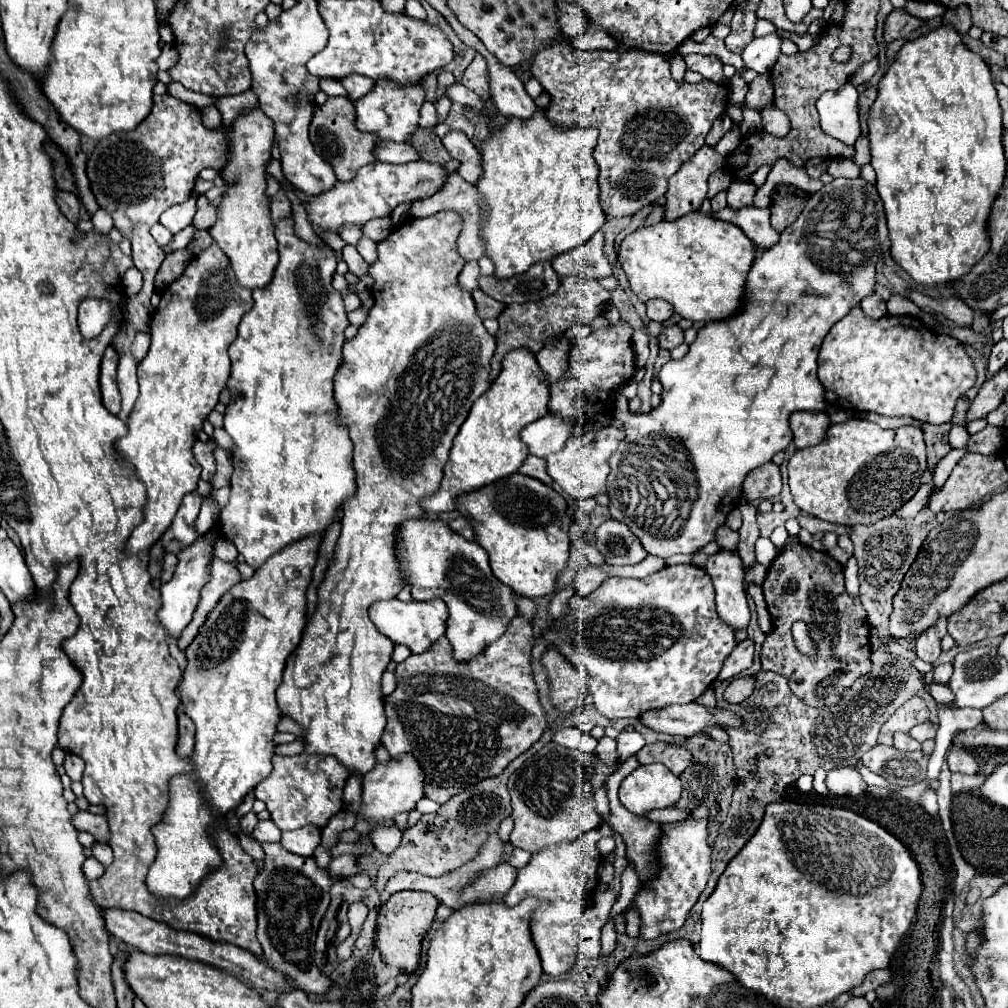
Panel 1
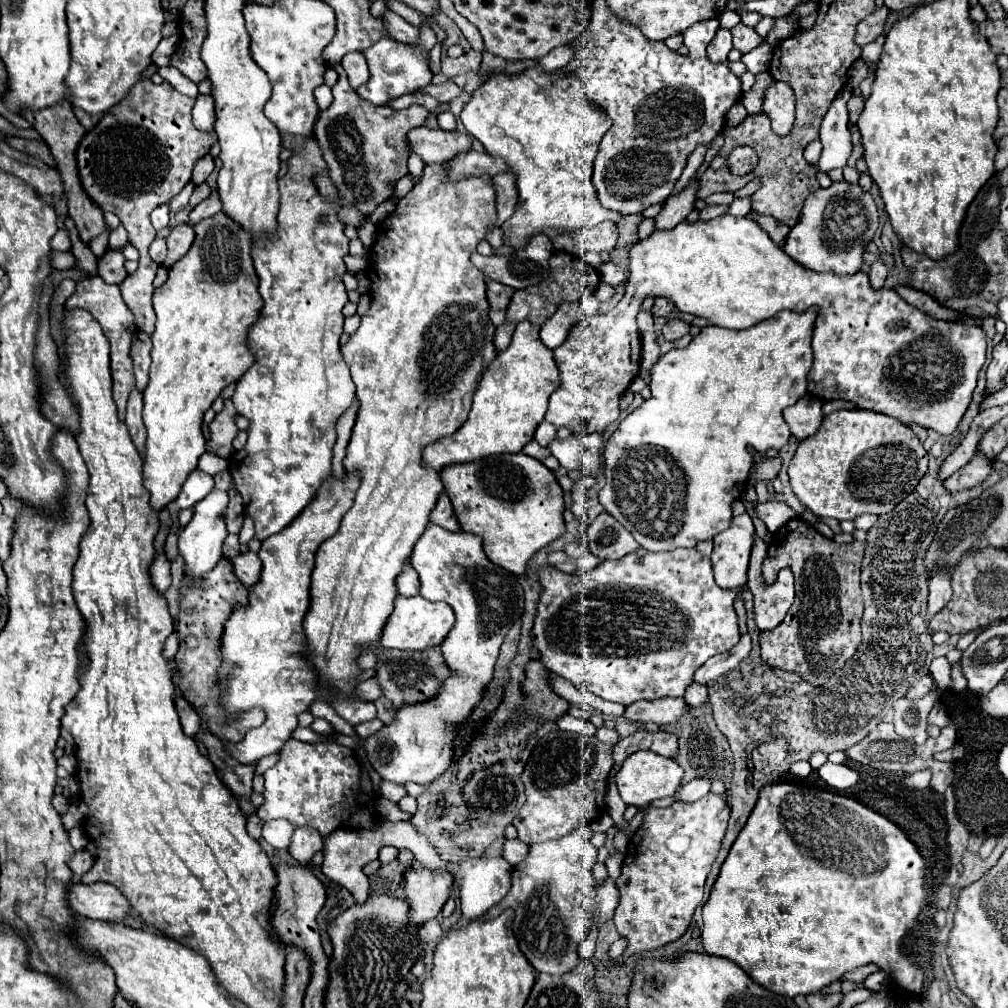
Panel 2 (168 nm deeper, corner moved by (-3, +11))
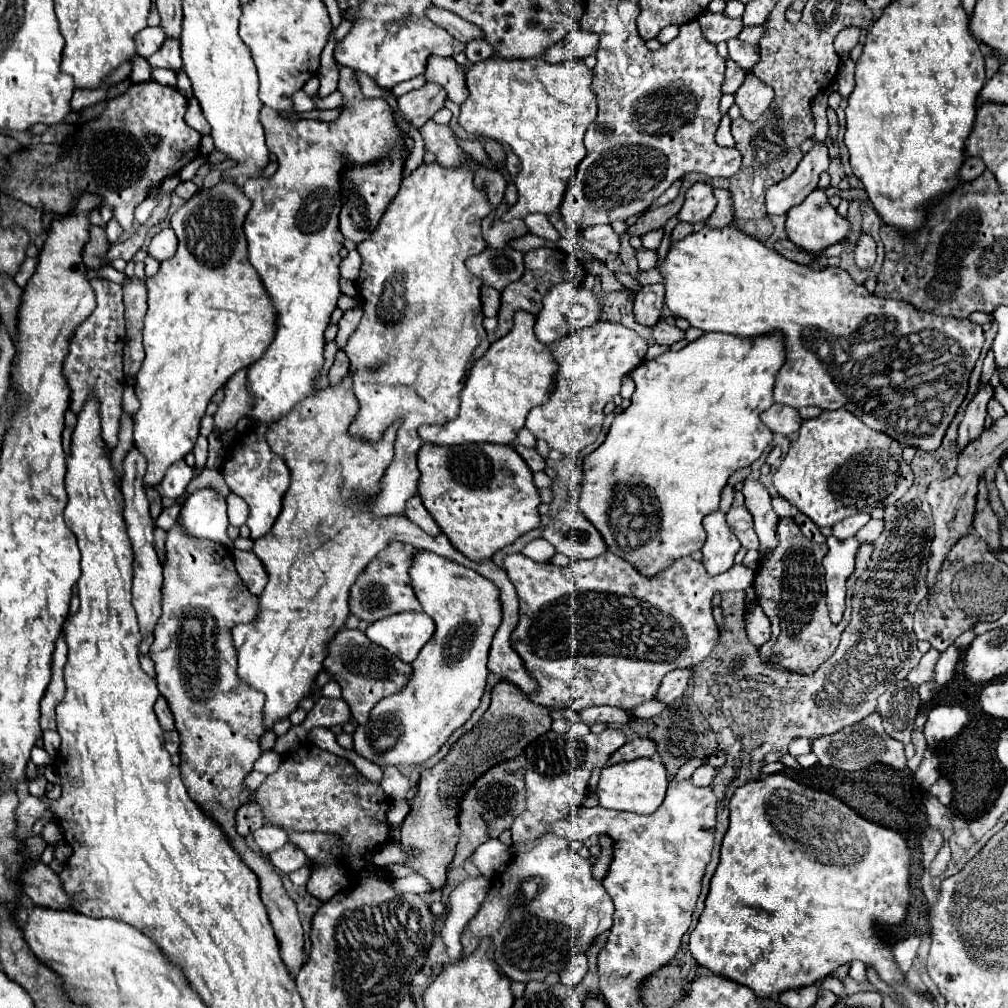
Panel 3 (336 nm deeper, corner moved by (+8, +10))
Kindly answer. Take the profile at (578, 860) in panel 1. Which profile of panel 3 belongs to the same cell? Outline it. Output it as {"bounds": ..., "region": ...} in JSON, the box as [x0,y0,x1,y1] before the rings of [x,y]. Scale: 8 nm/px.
{"bounds":[463,835,613,983],"region":[[[545,835],[533,851],[515,855],[501,877],[491,885],[477,915],[467,923],[467,929],[463,929],[463,957],[471,955],[481,939],[489,937],[495,947],[495,963],[505,977],[523,983],[543,981],[549,973],[561,973],[571,957],[585,953],[597,935],[611,929],[611,917],[613,903],[609,895],[605,895],[601,881],[591,877],[591,861],[575,855],[563,837]]]}

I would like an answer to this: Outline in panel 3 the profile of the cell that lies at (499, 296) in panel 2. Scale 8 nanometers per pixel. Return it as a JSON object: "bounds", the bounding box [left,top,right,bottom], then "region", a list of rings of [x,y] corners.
{"bounds":[481,287,499,317],"region":[[[483,287],[481,289],[481,301],[483,301],[483,315],[485,317],[497,317],[499,293],[493,287]]]}

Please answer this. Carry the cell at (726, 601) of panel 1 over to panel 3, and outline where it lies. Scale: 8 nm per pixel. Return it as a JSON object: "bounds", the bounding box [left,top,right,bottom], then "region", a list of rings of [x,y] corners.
{"bounds":[701,511,741,575],"region":[[[721,511],[709,513],[703,519],[703,527],[707,531],[707,541],[701,549],[701,563],[705,565],[709,575],[725,573],[733,565],[733,557],[741,549],[741,543],[729,529],[725,515]]]}

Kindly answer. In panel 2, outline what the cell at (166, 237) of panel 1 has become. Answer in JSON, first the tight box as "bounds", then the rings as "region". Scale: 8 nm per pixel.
{"bounds":[152,204,170,230],"region":[[[164,204],[164,206],[158,206],[154,212],[152,212],[152,226],[156,228],[156,230],[162,230],[162,228],[166,228],[168,224],[170,224],[170,214],[168,214],[168,204]]]}

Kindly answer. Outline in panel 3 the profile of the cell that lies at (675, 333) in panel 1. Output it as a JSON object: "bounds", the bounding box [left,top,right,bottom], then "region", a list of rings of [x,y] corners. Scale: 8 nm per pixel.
{"bounds":[653,321,685,345],"region":[[[659,321],[657,327],[653,327],[653,337],[659,345],[673,345],[673,343],[685,339],[685,333],[667,321]]]}

